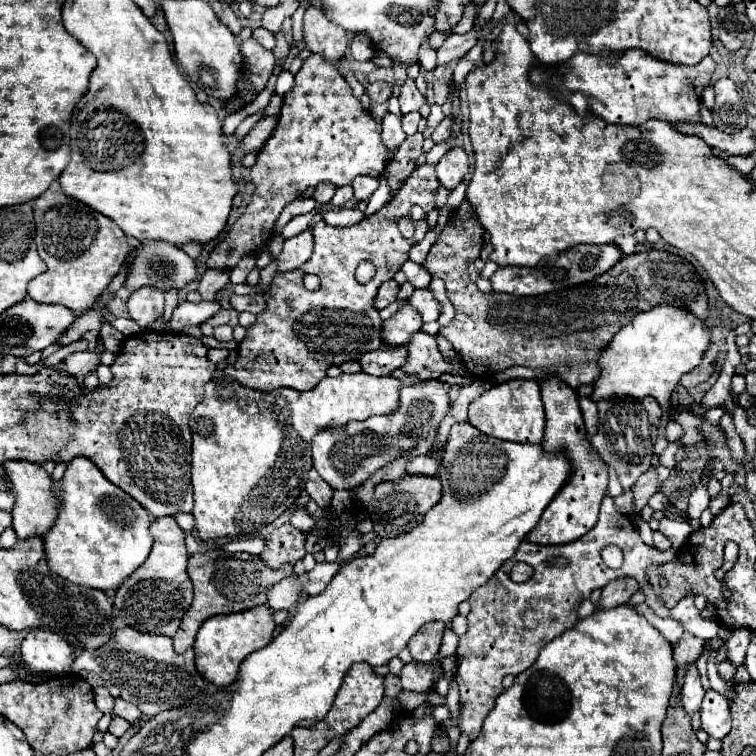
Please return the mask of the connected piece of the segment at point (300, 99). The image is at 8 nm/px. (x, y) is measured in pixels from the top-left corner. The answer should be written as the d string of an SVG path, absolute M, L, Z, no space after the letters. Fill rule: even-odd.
M312 54L304 60L300 72L294 76L294 86L284 94L284 104L278 114L278 126L274 134L266 140L262 150L256 156L256 164L250 168L250 180L254 184L254 194L246 212L234 222L222 242L208 254L206 266L216 270L232 270L244 256L258 254L268 240L274 236L274 224L286 204L300 196L306 188L318 186L320 182L332 182L334 186L348 186L360 174L380 176L386 166L386 146L380 138L382 126L368 112L364 112L360 100L352 94L348 82L338 72L336 66L328 64L322 56Z

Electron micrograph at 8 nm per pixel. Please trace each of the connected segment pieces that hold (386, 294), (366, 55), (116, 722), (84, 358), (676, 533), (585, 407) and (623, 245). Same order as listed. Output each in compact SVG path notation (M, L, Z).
M388 280L388 282L384 282L380 288L378 288L378 294L376 294L376 298L374 298L374 306L378 306L378 310L382 310L382 308L386 308L390 302L394 302L396 300L396 294L398 294L398 282L394 282L394 280Z
M356 34L352 38L352 42L350 42L350 54L352 54L354 60L364 62L364 60L370 60L374 56L374 48L372 48L372 44L364 36Z
M112 716L112 722L110 722L110 730L108 730L108 732L112 732L116 738L120 738L128 728L130 728L130 724L128 724L124 718Z
M76 352L76 354L70 354L64 360L62 370L66 374L72 374L72 376L86 376L90 370L96 370L98 364L100 364L98 354L94 354L94 352Z
M664 516L660 520L660 528L658 530L662 530L668 538L672 538L672 542L678 544L678 546L684 544L688 540L688 536L690 536L690 526L688 524L678 522L674 518L668 518L668 516Z
M580 398L580 408L582 408L586 432L588 432L588 436L594 436L594 432L598 430L598 410L596 410L596 404L590 398Z
M620 236L614 240L618 244L618 248L624 252L624 254L634 254L636 252L636 238L634 236Z

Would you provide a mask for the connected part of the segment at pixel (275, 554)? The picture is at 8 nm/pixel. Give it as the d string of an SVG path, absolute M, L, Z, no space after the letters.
M284 524L278 530L266 534L266 540L268 540L266 542L268 546L260 554L260 558L270 568L280 568L286 562L294 564L306 554L306 548L304 548L306 534L296 530L292 524Z

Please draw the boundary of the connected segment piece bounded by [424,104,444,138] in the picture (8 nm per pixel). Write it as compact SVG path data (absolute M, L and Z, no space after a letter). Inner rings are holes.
M432 104L432 112L428 116L428 124L426 124L426 130L424 130L424 138L428 138L434 132L434 128L442 122L442 118L444 118L442 108L438 104Z

